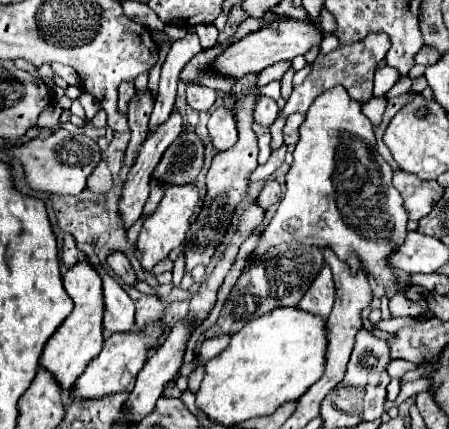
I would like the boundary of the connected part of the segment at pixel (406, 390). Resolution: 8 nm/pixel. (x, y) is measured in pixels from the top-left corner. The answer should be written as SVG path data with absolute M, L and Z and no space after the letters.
M425 378L402 384L396 401L386 401L386 409L384 411L390 411L392 407L398 407L402 401L406 401L409 397L417 395L420 392L428 391L429 387L430 381Z

